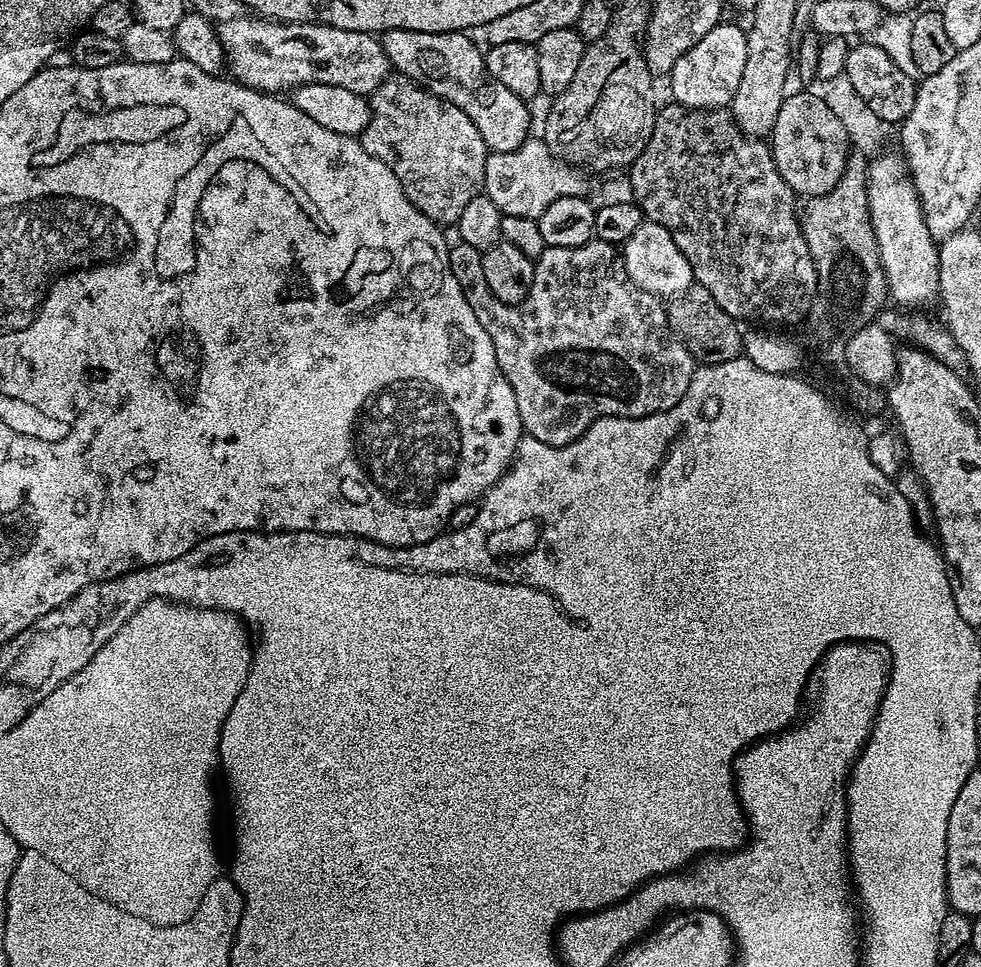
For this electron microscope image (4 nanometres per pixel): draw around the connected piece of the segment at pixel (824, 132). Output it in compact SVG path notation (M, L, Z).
M815 91L814 93L794 92L785 95L782 110L778 110L778 122L774 122L774 130L770 137L772 157L778 166L778 174L782 174L786 186L790 186L797 197L821 196L834 190L834 186L838 186L838 182L846 170L850 151L847 130L820 94Z

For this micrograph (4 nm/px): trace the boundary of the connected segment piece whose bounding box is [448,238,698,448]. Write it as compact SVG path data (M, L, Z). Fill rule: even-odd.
M594 238L573 248L545 247L535 261L530 294L521 304L507 304L490 294L482 274L481 255L481 249L474 246L453 243L448 249L450 270L458 278L458 286L462 286L462 294L466 294L466 302L470 302L470 310L474 310L482 330L494 342L498 366L514 390L520 426L527 435L546 446L566 446L598 418L642 418L668 412L686 394L698 361L672 331L665 301L642 290L626 274L617 245Z

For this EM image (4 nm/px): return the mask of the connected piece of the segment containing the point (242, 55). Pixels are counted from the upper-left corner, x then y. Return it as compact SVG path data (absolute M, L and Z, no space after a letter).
M245 14L220 22L216 33L224 47L231 79L269 94L280 94L283 88L291 90L303 84L325 84L342 86L368 98L390 75L384 48L370 32L342 30L329 24L289 24Z

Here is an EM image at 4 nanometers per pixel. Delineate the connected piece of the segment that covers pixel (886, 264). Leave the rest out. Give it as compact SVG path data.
M881 151L868 165L868 205L880 247L888 294L900 304L935 301L940 291L940 250L924 221L920 199L899 151Z

